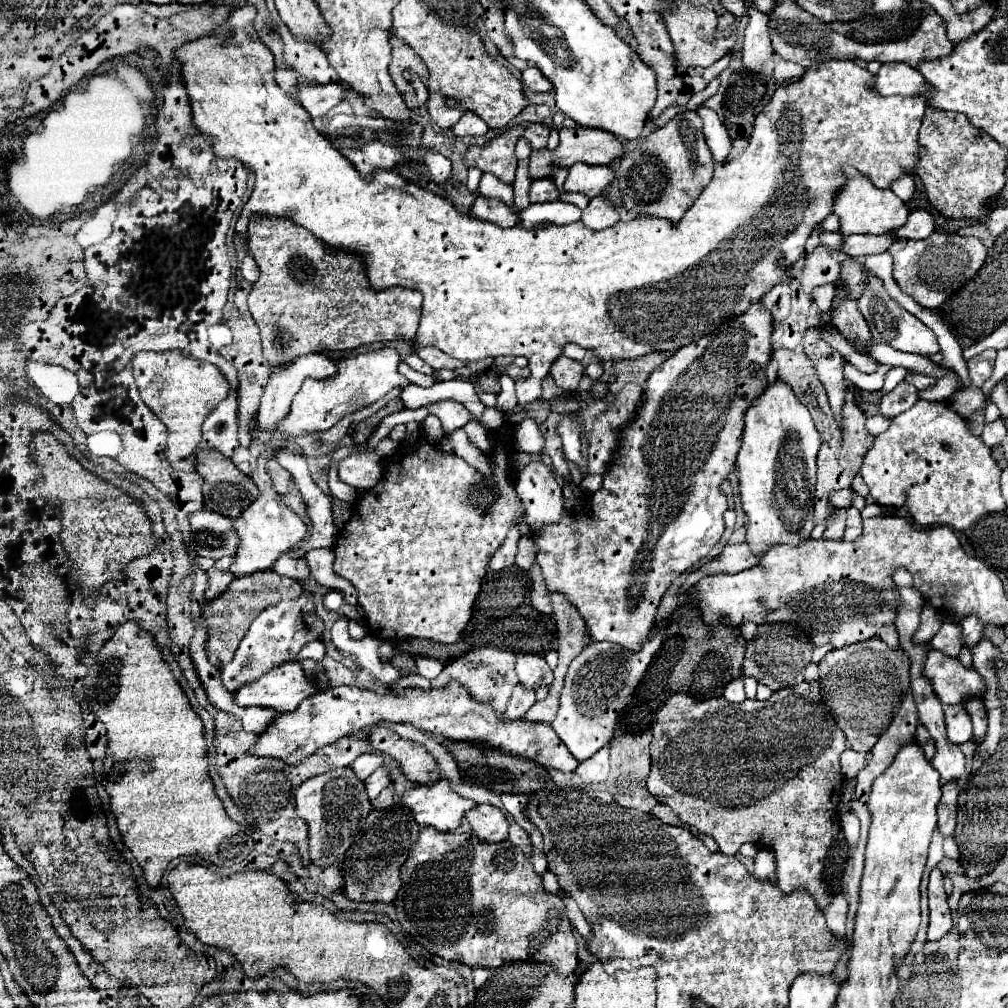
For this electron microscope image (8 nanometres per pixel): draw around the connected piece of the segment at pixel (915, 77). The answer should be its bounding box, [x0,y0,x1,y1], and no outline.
[875,63,929,97]

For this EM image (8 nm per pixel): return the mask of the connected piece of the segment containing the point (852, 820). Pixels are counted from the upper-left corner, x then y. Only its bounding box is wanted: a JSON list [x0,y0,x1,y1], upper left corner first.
[841,813,859,847]

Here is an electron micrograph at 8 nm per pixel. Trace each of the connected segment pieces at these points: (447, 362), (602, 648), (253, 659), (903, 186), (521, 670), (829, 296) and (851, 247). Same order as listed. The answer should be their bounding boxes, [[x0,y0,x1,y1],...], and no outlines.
[[415,347,467,369],[551,629,665,761],[221,593,323,693],[891,175,915,201],[515,653,553,689],[811,285,835,311],[841,233,893,259]]

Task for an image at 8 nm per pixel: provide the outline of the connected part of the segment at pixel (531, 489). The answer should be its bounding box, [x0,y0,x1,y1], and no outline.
[515,461,563,531]

